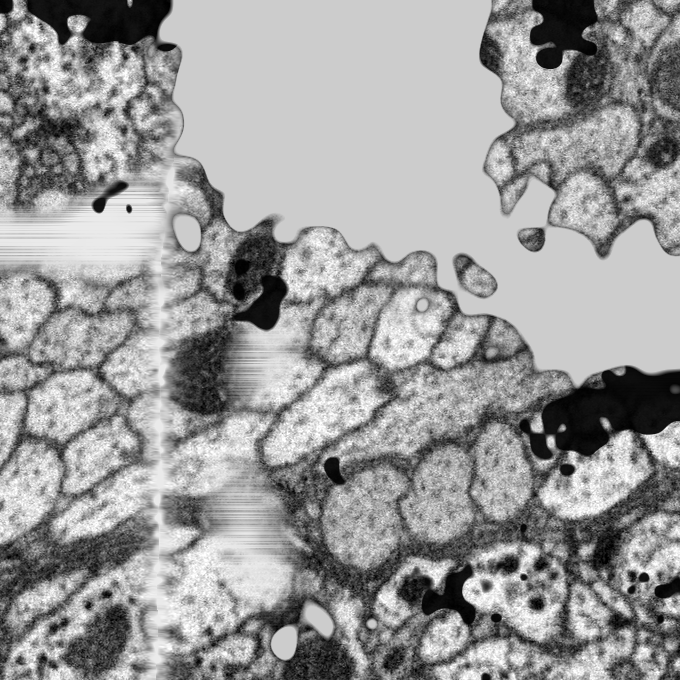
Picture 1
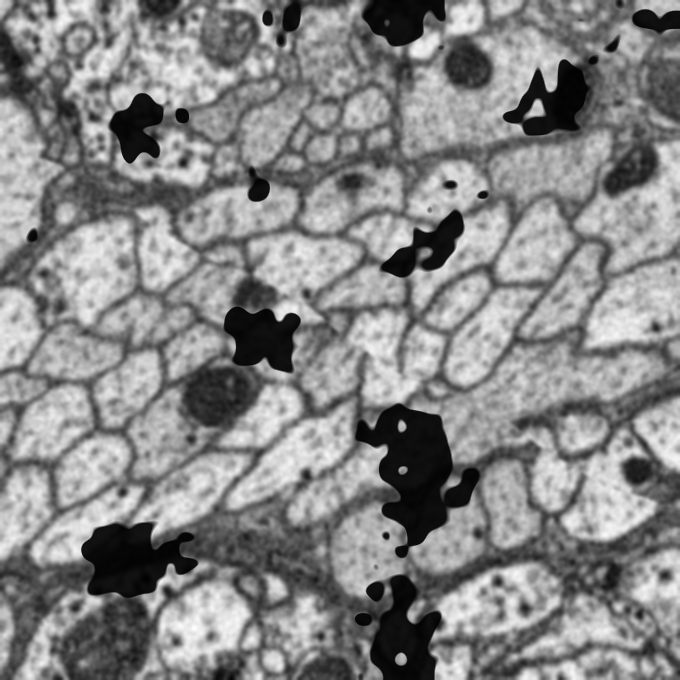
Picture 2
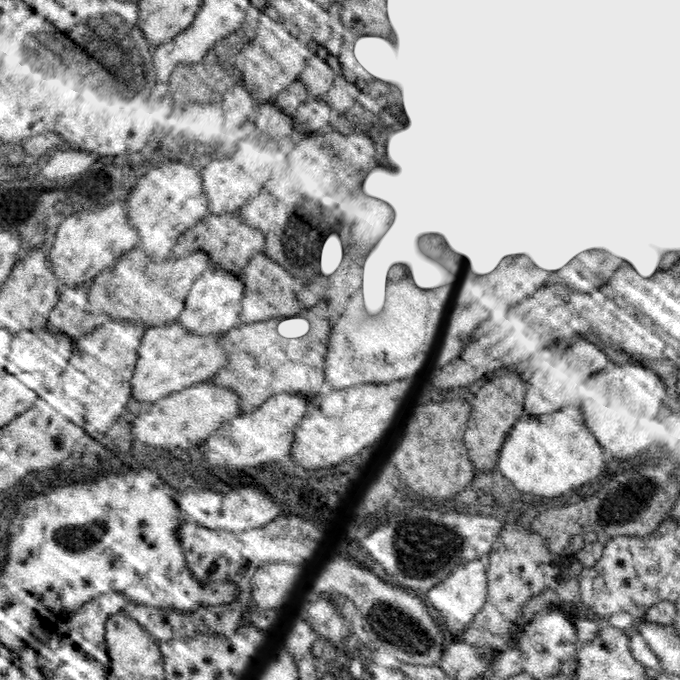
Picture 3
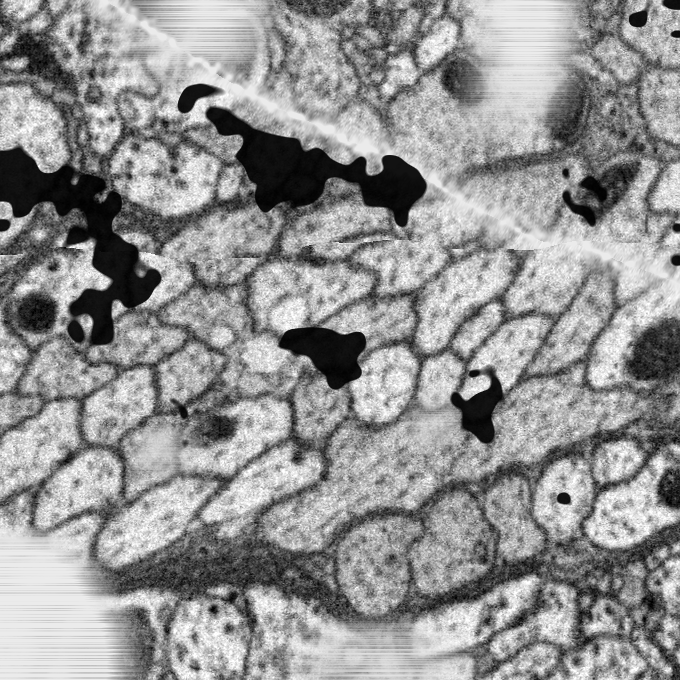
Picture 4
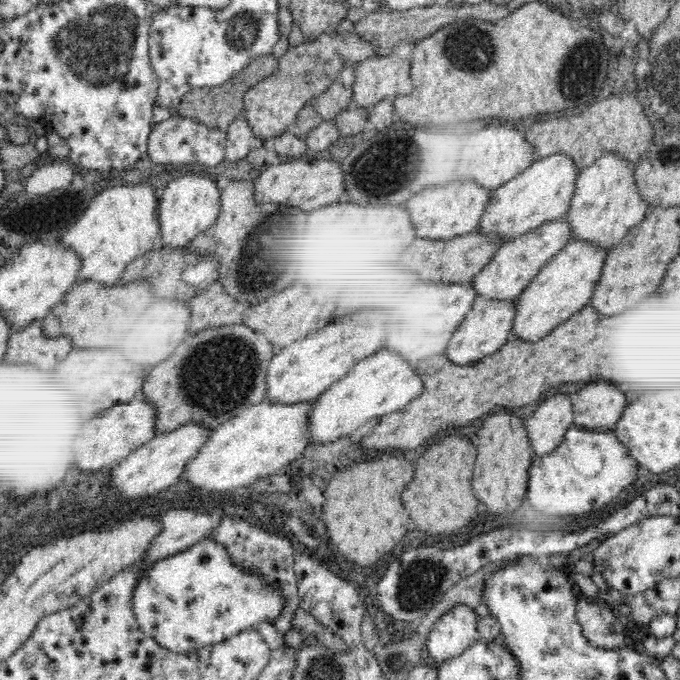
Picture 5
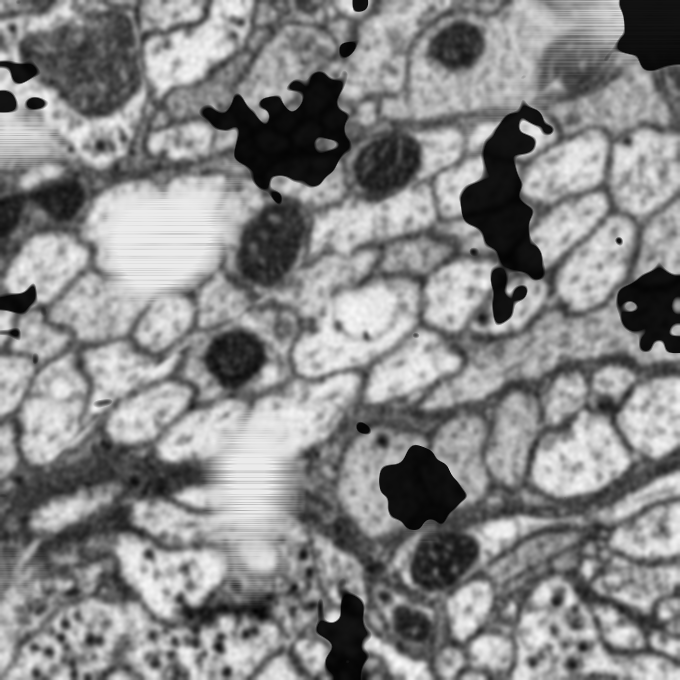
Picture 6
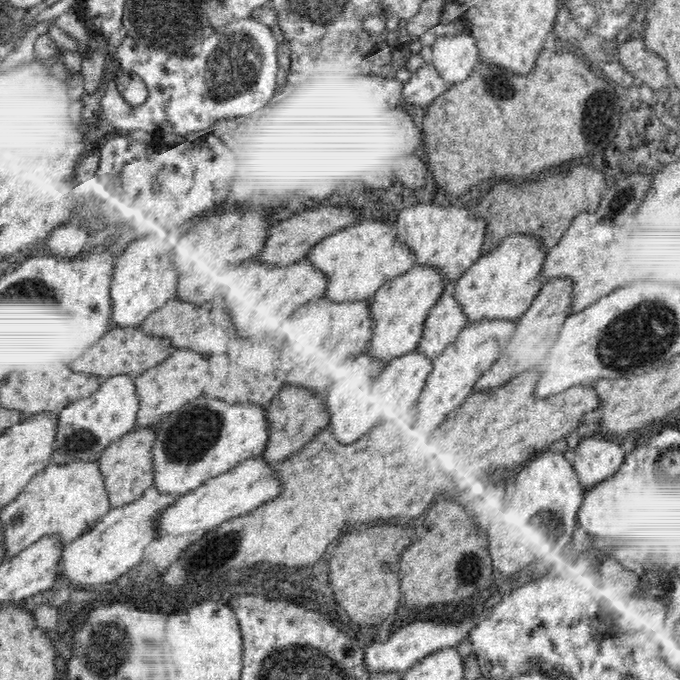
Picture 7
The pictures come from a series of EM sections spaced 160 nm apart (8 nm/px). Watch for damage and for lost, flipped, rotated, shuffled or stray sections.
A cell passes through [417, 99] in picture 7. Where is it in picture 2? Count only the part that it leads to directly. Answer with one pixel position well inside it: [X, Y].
[426, 40]

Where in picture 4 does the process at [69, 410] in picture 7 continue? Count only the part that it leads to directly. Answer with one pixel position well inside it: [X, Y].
[111, 412]

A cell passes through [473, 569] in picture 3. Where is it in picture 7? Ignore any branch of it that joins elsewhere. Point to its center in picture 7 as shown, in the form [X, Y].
[437, 677]

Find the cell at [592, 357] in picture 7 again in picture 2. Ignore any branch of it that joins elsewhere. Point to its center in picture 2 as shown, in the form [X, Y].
[650, 305]

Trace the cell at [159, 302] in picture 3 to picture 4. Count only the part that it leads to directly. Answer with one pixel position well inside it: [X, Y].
[56, 370]

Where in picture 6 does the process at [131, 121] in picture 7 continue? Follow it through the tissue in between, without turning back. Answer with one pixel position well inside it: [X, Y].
[182, 58]

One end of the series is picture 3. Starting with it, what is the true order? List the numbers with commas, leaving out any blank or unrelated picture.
3, 6, 5, 1, 2, 4, 7

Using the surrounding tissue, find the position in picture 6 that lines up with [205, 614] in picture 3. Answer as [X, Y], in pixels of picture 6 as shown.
[183, 589]

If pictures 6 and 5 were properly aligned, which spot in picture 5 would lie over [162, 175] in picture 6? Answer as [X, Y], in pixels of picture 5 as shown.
[173, 167]

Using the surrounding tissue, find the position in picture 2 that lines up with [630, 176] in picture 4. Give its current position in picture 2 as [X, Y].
[640, 175]

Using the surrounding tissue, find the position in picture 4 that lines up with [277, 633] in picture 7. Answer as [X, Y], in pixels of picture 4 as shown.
[279, 639]

